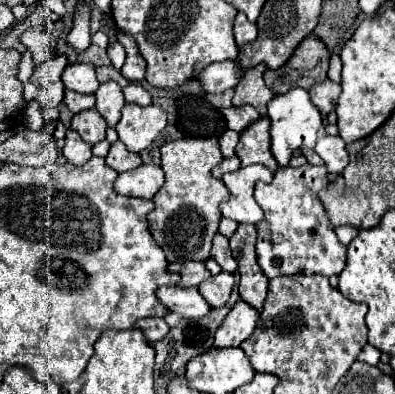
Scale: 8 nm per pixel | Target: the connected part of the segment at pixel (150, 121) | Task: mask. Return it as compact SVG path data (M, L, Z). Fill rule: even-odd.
M125 104L115 130L129 152L141 152L165 130L165 126L167 118L159 106L151 104L141 108L135 104Z

